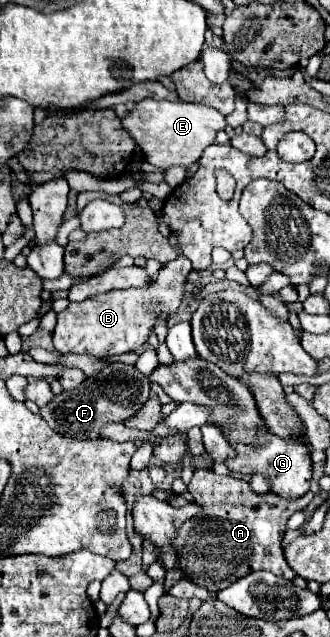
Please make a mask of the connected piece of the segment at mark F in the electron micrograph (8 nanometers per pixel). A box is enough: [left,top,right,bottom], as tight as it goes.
[40,362,150,440]

